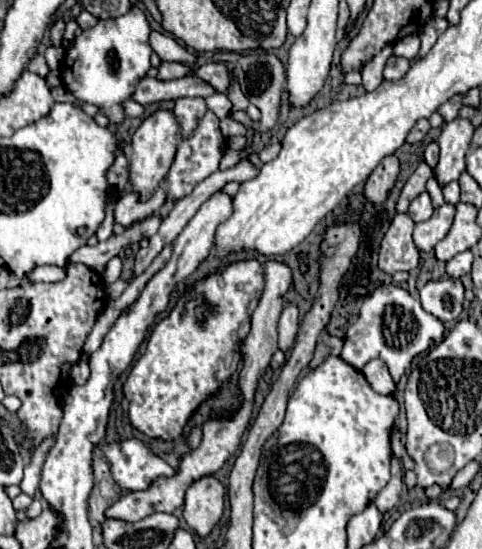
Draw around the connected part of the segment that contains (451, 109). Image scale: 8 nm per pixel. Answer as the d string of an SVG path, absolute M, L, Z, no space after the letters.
M454 95L450 101L446 101L446 103L442 103L438 107L438 113L444 117L446 123L450 123L450 121L454 121L458 117L462 107L464 107L464 95Z

